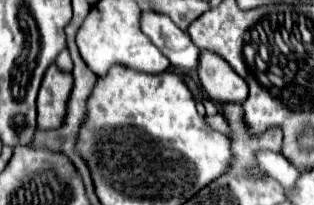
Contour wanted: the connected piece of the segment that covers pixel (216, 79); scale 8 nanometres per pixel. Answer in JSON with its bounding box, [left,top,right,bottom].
[196,50,248,102]

